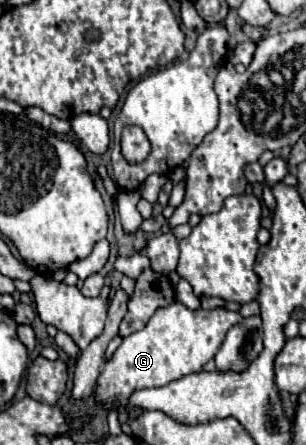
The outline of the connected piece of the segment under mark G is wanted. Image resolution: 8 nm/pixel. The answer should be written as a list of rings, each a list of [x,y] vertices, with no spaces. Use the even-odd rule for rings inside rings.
[[[172,302],[166,308],[158,308],[148,324],[132,336],[126,336],[114,356],[102,366],[96,382],[96,400],[106,408],[112,404],[122,404],[128,408],[128,396],[134,390],[166,386],[180,376],[200,372],[202,366],[212,360],[222,346],[226,332],[240,320],[242,316],[228,308],[190,310],[182,302]]]

